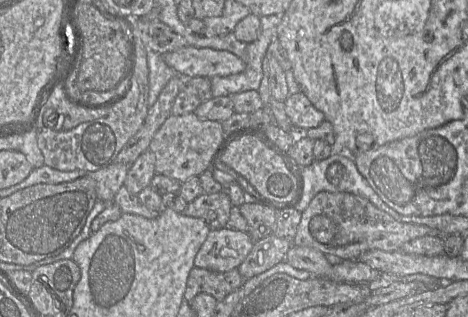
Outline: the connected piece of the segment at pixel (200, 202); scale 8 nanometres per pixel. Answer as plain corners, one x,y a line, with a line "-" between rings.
225,192
203,193
187,204
184,214
206,221
210,229
227,227
232,208
229,195

